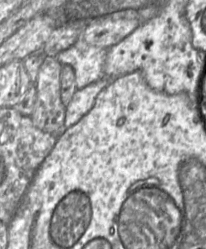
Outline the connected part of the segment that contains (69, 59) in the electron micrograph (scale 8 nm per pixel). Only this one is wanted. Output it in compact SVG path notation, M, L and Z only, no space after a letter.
M75 46L61 51L56 56L62 65L70 65L75 74L77 89L99 80L104 76L104 63L108 48L91 47L79 50Z

